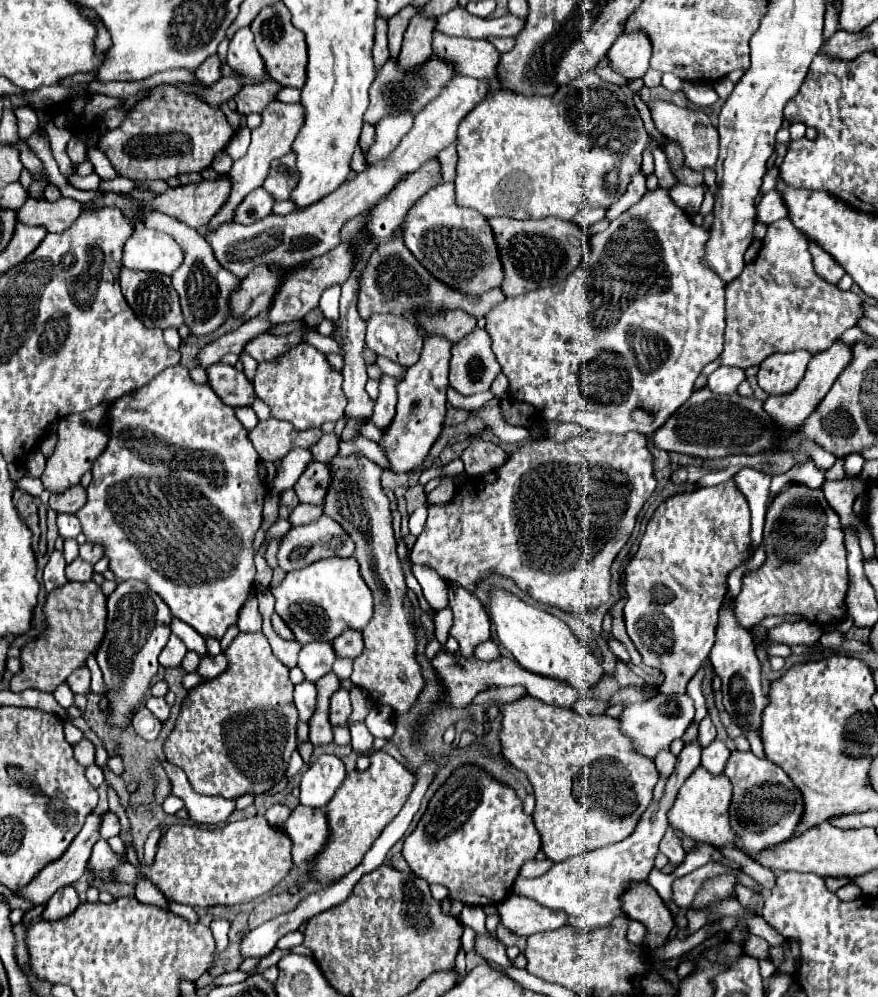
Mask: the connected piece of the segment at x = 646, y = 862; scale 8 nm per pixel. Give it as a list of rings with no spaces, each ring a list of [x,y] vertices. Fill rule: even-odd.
[[[690,743],[682,749],[676,761],[674,773],[666,781],[666,789],[660,801],[652,801],[652,805],[646,809],[644,817],[640,817],[636,829],[632,835],[628,835],[620,843],[612,843],[588,853],[582,853],[578,857],[566,859],[564,863],[552,865],[542,877],[536,879],[524,879],[518,877],[514,883],[514,893],[524,895],[528,899],[538,901],[544,907],[564,911],[566,913],[566,925],[572,927],[578,935],[592,933],[600,927],[608,927],[612,919],[624,917],[622,913],[622,895],[630,885],[642,883],[648,879],[648,873],[654,867],[654,857],[658,853],[660,839],[668,827],[668,809],[672,807],[672,801],[676,801],[676,793],[680,785],[692,775],[692,771],[700,765],[700,747],[698,743]]]

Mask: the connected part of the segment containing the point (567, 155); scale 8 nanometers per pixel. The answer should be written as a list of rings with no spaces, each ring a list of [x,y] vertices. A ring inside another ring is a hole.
[[[586,73],[584,77],[578,77],[570,81],[568,85],[560,87],[552,97],[524,97],[524,95],[514,95],[504,89],[494,93],[492,97],[484,99],[480,105],[476,105],[460,123],[458,127],[458,167],[456,167],[456,203],[460,207],[470,207],[476,209],[484,217],[512,217],[512,219],[544,219],[544,217],[560,217],[564,221],[572,221],[576,213],[584,209],[610,209],[626,191],[632,175],[640,169],[642,163],[642,153],[648,147],[648,135],[644,131],[642,119],[638,115],[638,109],[634,107],[632,95],[624,89],[620,89],[614,83],[606,83],[594,73]]]

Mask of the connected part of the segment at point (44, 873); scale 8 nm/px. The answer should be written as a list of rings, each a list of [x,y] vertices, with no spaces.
[[[90,813],[90,815],[86,817],[86,823],[84,823],[82,831],[76,835],[76,839],[72,841],[72,845],[68,847],[68,851],[66,851],[60,859],[48,863],[48,865],[36,875],[36,879],[32,879],[26,887],[18,889],[16,895],[24,897],[24,899],[30,899],[34,905],[42,905],[42,903],[46,903],[58,889],[62,889],[62,887],[72,885],[74,881],[78,881],[78,879],[84,875],[84,871],[86,871],[86,863],[88,863],[88,859],[90,859],[92,845],[100,839],[100,823],[102,823],[102,817],[104,817],[104,813]]]

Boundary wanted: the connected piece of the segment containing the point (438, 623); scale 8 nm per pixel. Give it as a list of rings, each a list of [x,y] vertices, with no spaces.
[[[449,607],[436,612],[435,618],[435,636],[439,643],[445,645],[449,635],[448,632],[453,623],[453,613]]]

